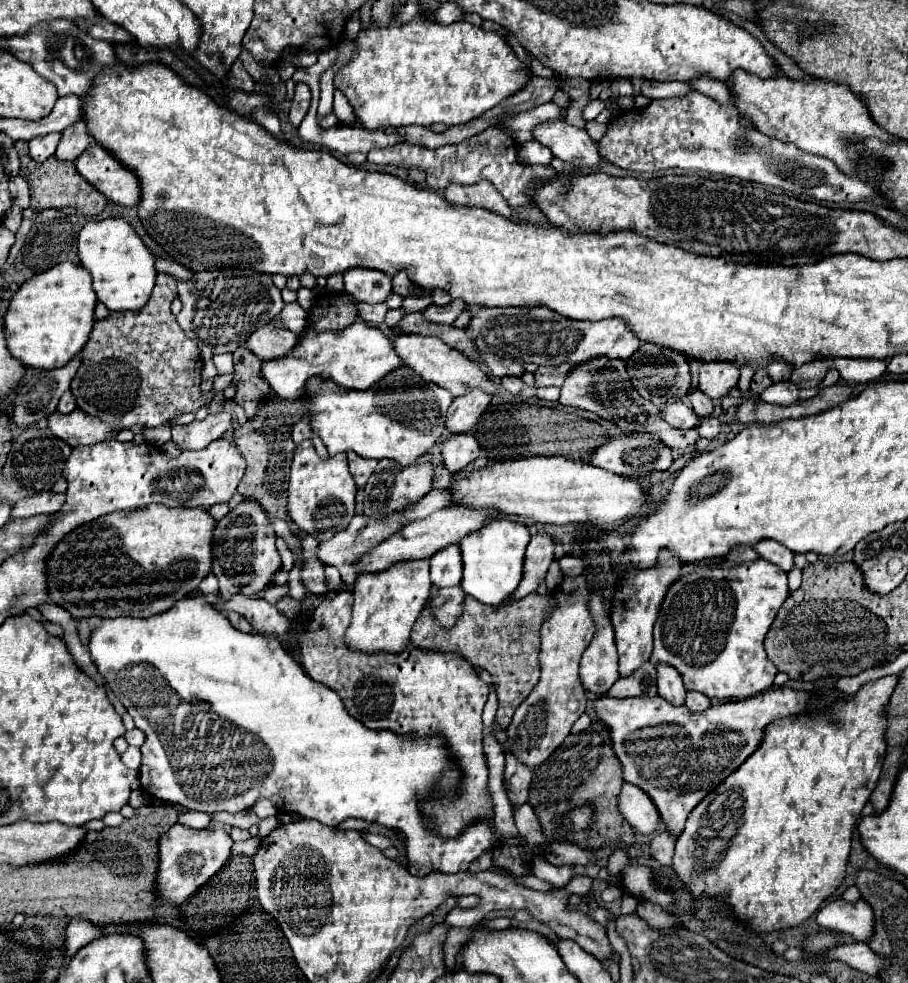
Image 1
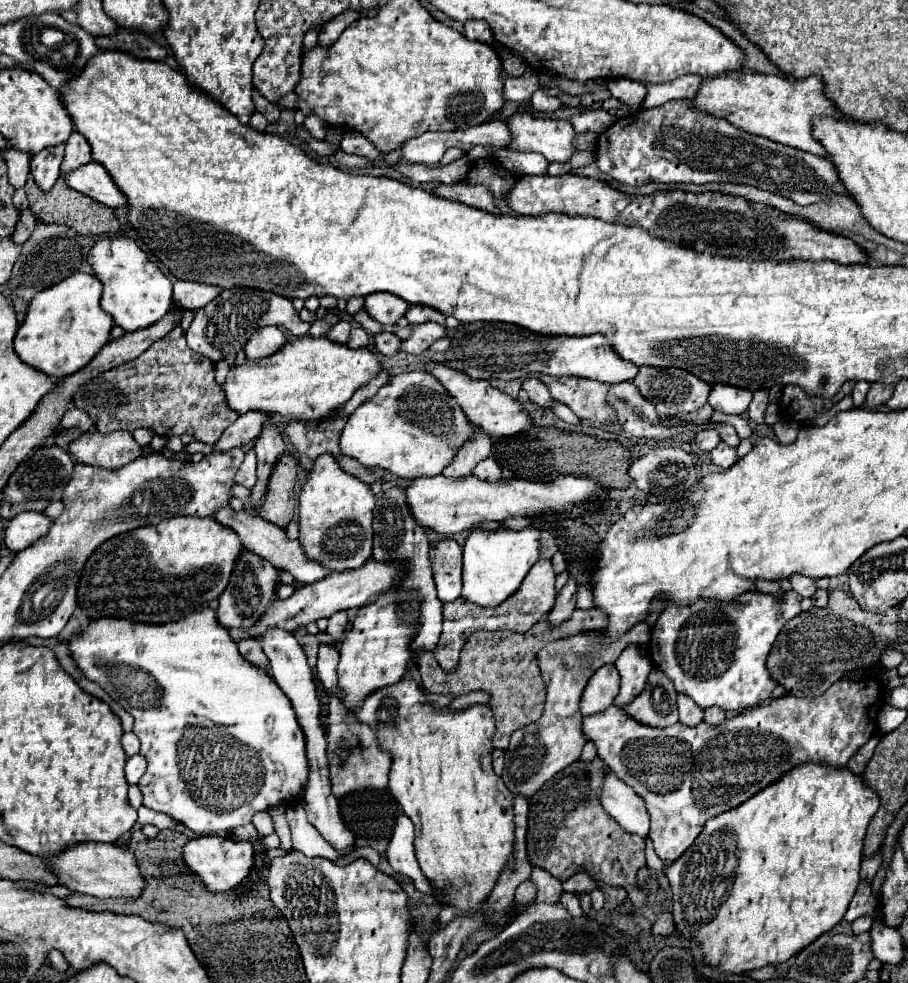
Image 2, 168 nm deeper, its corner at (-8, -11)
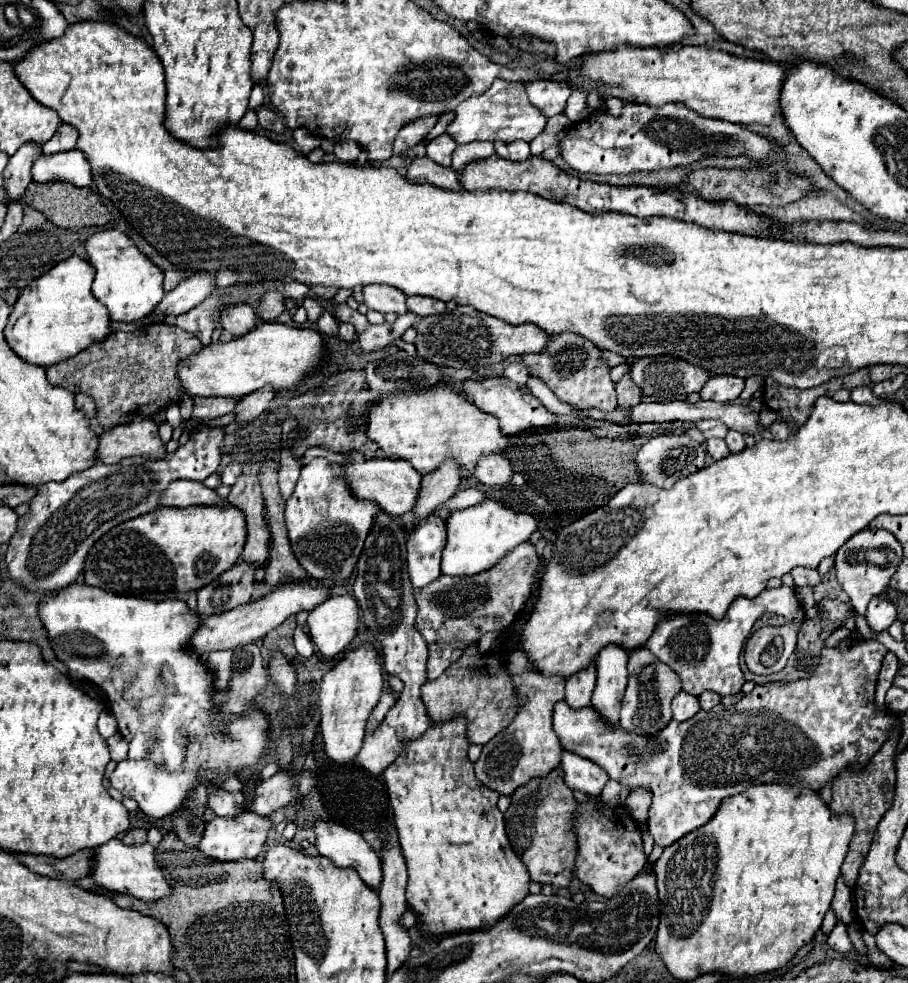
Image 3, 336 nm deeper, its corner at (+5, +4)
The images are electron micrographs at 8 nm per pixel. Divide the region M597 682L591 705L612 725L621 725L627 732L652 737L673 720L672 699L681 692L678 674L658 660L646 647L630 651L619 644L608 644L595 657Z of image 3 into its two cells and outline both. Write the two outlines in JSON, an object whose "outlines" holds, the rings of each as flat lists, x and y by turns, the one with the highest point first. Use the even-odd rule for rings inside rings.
{"outlines":[[[608,644,595,657,597,682,591,705,612,725,619,725,619,712,625,694,629,651,619,644]],[[646,647,629,651,627,664,629,679,619,712,619,725,627,732,652,737,673,720,672,699,681,692,682,686,678,674,668,665,658,660]]]}

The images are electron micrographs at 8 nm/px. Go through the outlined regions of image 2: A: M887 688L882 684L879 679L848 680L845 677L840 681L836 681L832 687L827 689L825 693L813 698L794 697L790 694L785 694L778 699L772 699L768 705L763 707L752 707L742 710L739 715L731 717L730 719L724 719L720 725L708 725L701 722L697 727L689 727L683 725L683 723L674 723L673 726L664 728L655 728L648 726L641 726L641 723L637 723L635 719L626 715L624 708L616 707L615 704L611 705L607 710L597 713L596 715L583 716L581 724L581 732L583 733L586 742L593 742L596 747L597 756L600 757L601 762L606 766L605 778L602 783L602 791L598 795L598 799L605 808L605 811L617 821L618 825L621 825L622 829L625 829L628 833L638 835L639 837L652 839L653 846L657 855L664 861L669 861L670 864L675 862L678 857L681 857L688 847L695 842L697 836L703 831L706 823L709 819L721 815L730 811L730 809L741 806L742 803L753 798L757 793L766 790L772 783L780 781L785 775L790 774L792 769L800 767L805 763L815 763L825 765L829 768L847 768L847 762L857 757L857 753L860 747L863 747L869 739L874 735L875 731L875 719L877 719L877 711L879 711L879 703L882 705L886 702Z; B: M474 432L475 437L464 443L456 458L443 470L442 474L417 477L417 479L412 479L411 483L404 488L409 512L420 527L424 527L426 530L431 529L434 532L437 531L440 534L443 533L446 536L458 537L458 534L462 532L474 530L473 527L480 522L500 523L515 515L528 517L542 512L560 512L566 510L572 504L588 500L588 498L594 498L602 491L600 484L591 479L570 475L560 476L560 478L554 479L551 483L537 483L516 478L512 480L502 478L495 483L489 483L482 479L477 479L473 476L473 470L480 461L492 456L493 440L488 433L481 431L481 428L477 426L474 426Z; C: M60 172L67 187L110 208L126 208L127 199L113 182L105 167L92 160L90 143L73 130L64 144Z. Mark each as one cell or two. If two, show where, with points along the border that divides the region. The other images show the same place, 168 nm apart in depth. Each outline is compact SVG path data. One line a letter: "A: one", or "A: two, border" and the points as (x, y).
A: two, border (607, 769), (610, 769), (623, 780), (642, 799), (649, 816), (648, 835)
B: two, border (442, 474), (444, 473), (452, 478), (472, 476)
C: two, border (92, 160), (77, 167), (62, 176)

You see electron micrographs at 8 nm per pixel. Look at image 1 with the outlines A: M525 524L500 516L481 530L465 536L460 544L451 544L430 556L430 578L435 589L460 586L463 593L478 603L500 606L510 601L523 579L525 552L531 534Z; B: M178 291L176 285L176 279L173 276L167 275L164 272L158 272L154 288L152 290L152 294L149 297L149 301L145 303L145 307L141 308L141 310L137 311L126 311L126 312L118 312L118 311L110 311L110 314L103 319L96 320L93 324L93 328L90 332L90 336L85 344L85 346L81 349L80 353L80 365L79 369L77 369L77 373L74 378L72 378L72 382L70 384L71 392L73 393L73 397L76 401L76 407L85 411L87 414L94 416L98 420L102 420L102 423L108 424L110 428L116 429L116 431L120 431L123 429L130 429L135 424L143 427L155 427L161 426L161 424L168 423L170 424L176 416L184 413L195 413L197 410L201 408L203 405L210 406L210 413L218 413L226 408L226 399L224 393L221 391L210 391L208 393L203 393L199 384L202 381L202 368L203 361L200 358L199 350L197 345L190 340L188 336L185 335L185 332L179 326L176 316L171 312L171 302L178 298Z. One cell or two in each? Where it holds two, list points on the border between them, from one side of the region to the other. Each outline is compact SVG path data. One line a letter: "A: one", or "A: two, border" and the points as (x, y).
A: two, border (458, 545), (462, 559), (460, 585)
B: one

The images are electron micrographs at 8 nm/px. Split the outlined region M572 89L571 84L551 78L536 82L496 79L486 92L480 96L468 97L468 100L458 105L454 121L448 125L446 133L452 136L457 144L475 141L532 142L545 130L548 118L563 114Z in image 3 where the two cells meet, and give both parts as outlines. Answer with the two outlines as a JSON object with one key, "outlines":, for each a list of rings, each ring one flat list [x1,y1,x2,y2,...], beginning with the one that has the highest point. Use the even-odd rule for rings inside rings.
{"outlines":[[[546,78,538,81,524,81,527,99,538,110,542,111,544,116,551,118,563,114,566,109,566,103,570,96,571,84,554,81]],[[496,79,486,92,481,93,480,96,468,97,468,100,458,105,454,121,448,125,446,133,452,136,457,144,475,141,532,142,545,130,548,117,529,102,524,85,520,81,509,82]]]}

